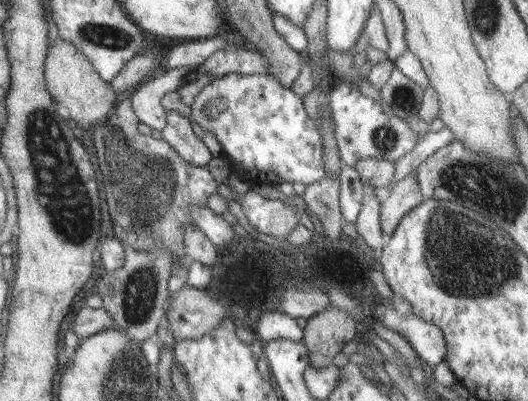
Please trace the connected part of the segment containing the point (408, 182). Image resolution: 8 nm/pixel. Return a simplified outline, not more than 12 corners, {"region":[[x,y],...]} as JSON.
{"region":[[414,170],[395,182],[380,204],[386,238],[426,199]]}

